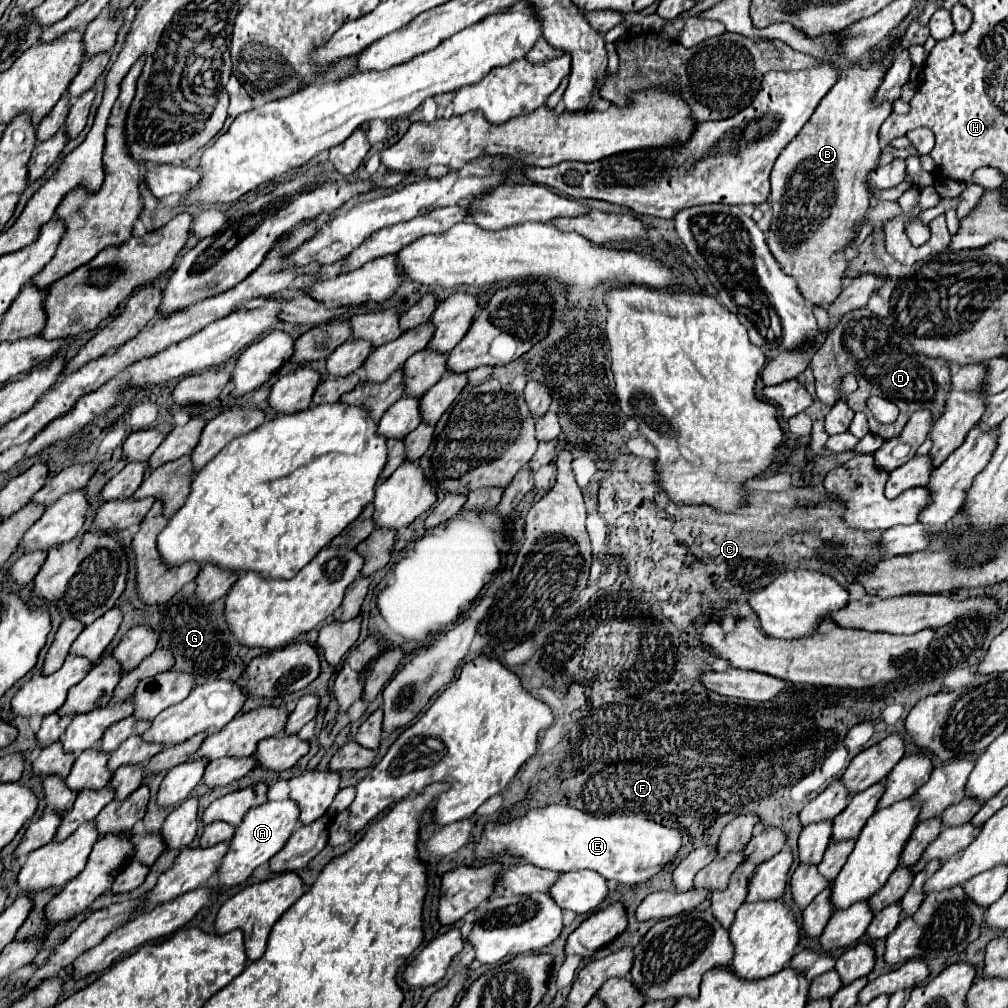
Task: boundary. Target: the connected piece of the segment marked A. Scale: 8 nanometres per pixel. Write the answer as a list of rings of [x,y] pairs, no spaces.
[[[284,799],[284,801],[268,801],[264,805],[258,805],[254,809],[250,809],[242,823],[236,827],[236,833],[228,845],[228,851],[218,867],[216,879],[212,881],[212,889],[216,893],[222,893],[230,887],[236,887],[240,883],[244,883],[256,867],[260,867],[262,863],[268,863],[270,857],[274,857],[284,843],[288,841],[288,837],[300,827],[298,823],[298,805],[292,799]]]

